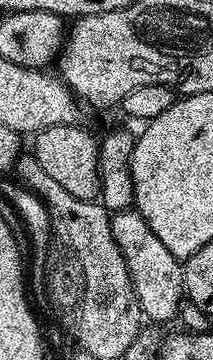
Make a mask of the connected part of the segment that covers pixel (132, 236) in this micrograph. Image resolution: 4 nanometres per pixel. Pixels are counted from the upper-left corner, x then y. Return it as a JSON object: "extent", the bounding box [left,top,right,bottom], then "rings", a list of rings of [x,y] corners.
{"extent":[111,208,185,323],"rings":[[[134,208],[122,209],[120,213],[111,213],[111,230],[113,231],[113,239],[127,264],[127,270],[139,300],[142,316],[146,320],[148,317],[151,320],[148,322],[151,323],[159,323],[155,321],[171,321],[174,317],[176,320],[180,316],[181,306],[185,301],[183,267],[180,258],[175,257],[173,251],[169,251],[169,247],[165,247],[165,243],[161,243],[161,239],[157,239],[157,235],[153,235],[149,223]]]}

